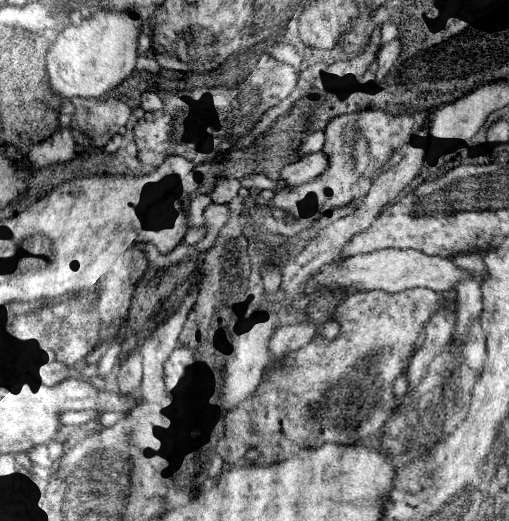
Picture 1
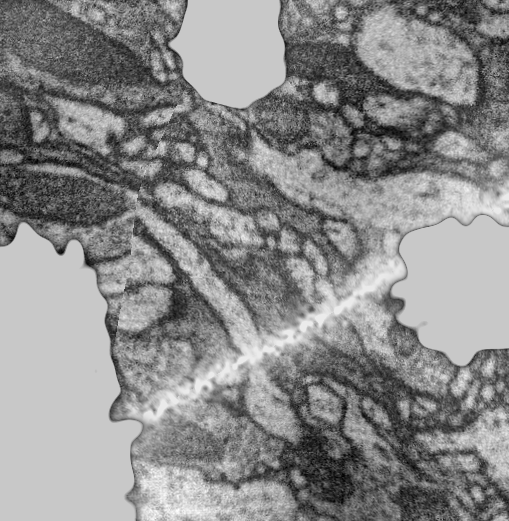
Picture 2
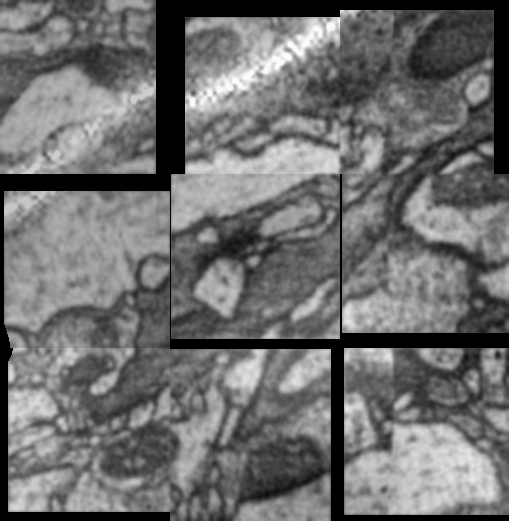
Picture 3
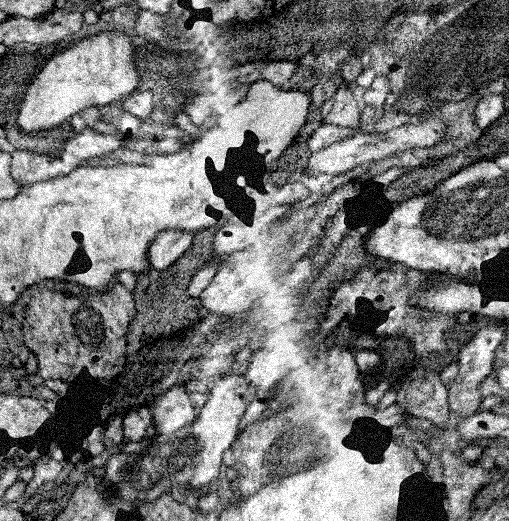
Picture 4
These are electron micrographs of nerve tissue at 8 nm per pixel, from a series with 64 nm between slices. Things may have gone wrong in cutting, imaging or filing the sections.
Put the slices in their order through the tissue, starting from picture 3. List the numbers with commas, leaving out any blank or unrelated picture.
3, 4, 2, 1

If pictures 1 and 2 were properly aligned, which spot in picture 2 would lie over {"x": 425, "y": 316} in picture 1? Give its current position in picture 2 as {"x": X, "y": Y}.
{"x": 120, "y": 357}

